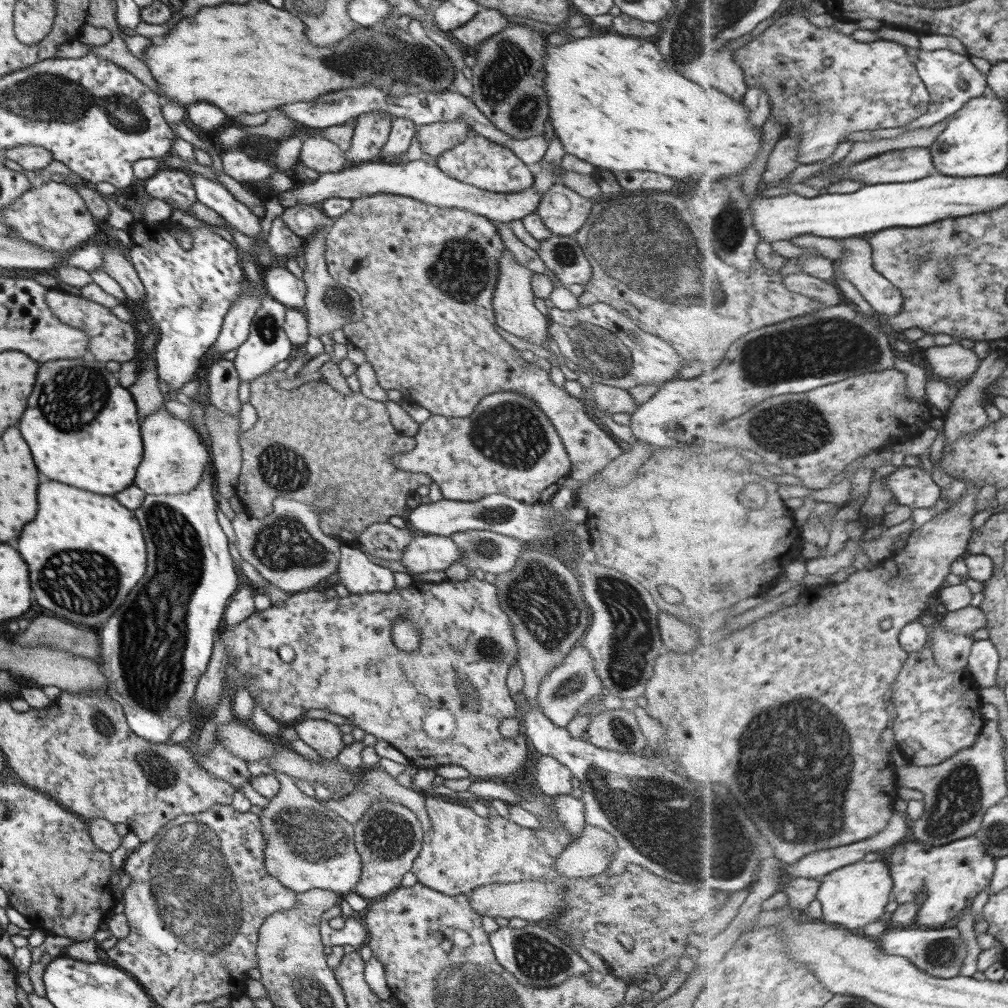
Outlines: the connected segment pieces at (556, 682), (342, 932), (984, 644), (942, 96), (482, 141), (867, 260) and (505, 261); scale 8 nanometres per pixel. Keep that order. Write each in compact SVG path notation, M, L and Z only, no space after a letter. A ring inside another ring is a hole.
M581 643L571 650L566 656L563 665L548 673L542 679L542 685L538 689L538 704L543 714L558 727L564 727L577 715L581 706L588 705L593 698L602 697L605 693L598 674L594 672L590 652Z
M350 916L345 920L344 928L335 930L328 924L322 924L321 942L324 946L344 946L352 945L353 947L365 950L368 942L367 926L360 920Z
M991 639L976 640L974 650L968 658L967 670L982 690L988 691L995 687L1001 665L998 648Z
M921 48L919 55L912 57L912 60L916 60L920 76L923 77L929 92L932 93L932 104L930 108L927 108L928 112L924 116L916 118L914 122L910 122L906 126L901 126L906 130L934 126L946 118L951 118L972 99L978 99L990 91L989 75L980 70L979 65L971 59L970 54L960 54L949 48L944 50L923 50Z
M471 127L469 133L460 144L453 146L436 157L436 165L441 172L455 178L464 184L494 193L522 193L534 185L532 176L526 164L509 148L488 140Z
M846 238L843 240L846 246L846 256L837 260L837 268L843 272L843 276L853 283L859 292L865 297L876 312L886 317L900 316L904 308L905 298L902 289L896 286L889 278L876 270L874 262L874 248L871 242L864 238Z
M504 250L499 262L499 279L492 299L492 308L496 325L522 340L529 340L536 346L548 342L549 320L534 305L535 294L532 290L531 280L534 272L521 265L509 250Z

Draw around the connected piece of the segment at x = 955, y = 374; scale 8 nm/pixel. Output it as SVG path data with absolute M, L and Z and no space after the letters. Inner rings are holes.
M959 342L946 346L934 345L926 350L926 355L936 374L959 384L974 378L982 364L974 348L964 348Z

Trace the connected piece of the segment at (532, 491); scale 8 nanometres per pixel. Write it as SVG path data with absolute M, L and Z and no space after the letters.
M514 391L493 392L484 396L474 412L464 418L430 415L413 437L415 447L392 455L392 464L403 471L429 474L440 487L443 498L451 501L474 502L497 494L528 504L545 503L564 486L571 472L565 444L562 444L552 421L535 400Z

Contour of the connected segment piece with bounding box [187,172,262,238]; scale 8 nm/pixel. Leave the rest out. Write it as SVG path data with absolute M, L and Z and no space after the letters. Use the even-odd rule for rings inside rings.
M187 173L191 177L191 185L196 191L198 201L214 210L242 234L255 238L261 233L262 220L242 202L238 202L224 185L214 182L202 174Z

